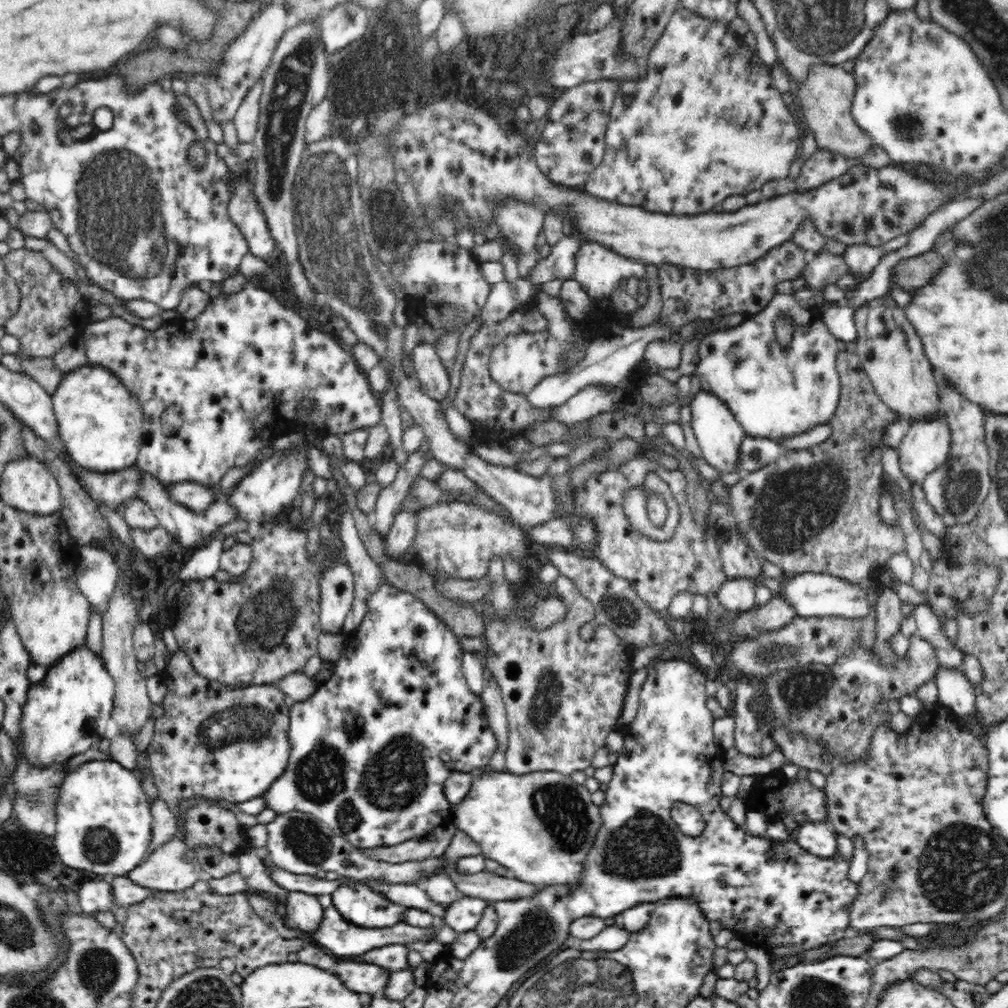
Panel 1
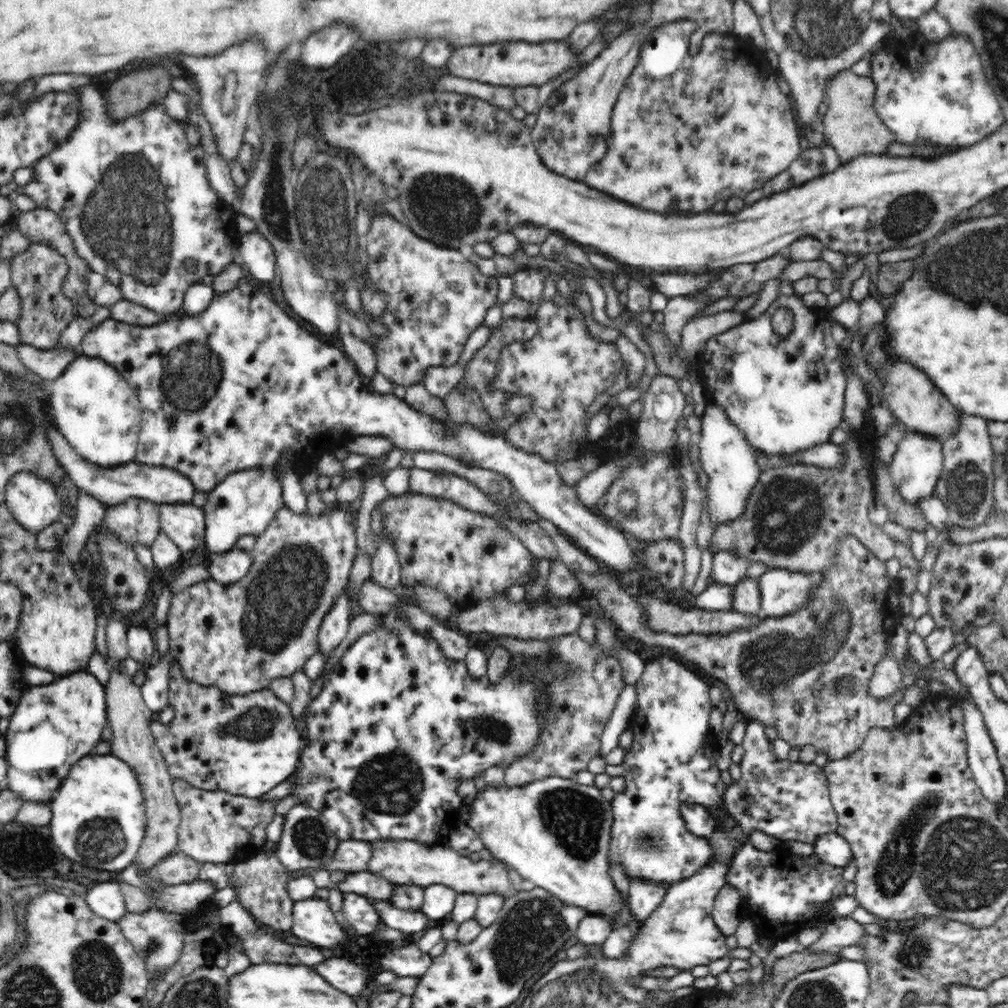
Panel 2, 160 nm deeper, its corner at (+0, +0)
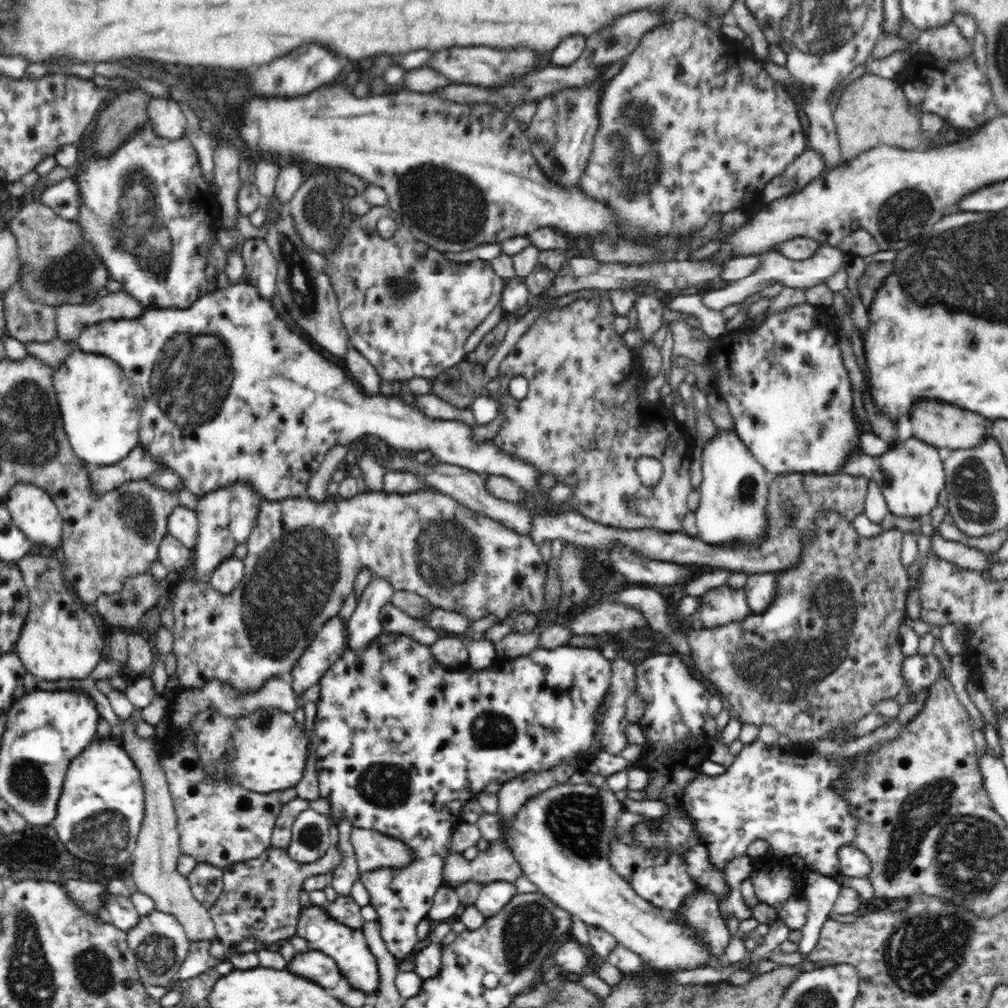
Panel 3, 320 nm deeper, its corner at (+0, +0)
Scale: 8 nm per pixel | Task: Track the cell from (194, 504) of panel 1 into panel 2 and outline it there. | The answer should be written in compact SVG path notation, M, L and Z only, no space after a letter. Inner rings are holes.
M56 426L47 430L47 437L58 462L65 468L65 471L77 484L77 487L84 492L90 492L106 507L110 506L110 504L122 504L130 496L147 498L160 505L162 503L189 503L192 500L192 494L196 493L192 481L172 468L150 467L148 464L138 463L136 460L119 467L104 468L82 458L75 451L75 448L70 446L70 443L58 431Z

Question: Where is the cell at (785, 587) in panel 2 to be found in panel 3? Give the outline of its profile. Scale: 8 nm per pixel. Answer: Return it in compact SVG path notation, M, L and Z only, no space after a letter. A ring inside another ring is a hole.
M775 573L748 574L747 578L746 585L742 590L747 596L752 614L760 613L768 608L774 598Z

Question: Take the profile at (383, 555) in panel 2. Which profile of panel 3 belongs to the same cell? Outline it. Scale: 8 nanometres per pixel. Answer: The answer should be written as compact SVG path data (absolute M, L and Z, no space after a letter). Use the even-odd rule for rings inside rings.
M371 580L361 598L357 600L355 611L346 622L348 650L366 652L369 644L383 633L378 614L382 606L390 603L394 592L387 580Z

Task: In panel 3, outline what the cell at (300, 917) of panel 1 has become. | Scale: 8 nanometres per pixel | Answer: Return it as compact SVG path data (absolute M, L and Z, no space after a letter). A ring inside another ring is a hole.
M310 904L301 909L298 919L297 935L308 941L308 948L320 951L333 958L339 965L340 972L352 989L362 991L368 1001L373 1001L378 996L380 986L380 973L378 970L377 958L372 954L364 933L360 929L350 928L339 921L332 919L324 910L324 907L317 907Z

